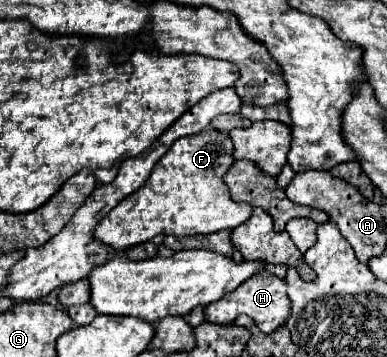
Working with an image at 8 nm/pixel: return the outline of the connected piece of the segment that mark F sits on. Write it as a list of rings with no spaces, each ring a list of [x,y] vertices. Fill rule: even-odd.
[[[212,128],[176,140],[170,152],[166,152],[166,156],[154,166],[146,188],[134,192],[130,200],[122,200],[122,204],[98,224],[94,238],[116,252],[124,252],[136,244],[152,240],[156,234],[196,236],[232,230],[244,224],[252,216],[252,208],[230,200],[228,188],[222,184],[222,176],[230,168],[230,162],[234,162],[232,152],[234,148],[228,134]]]

